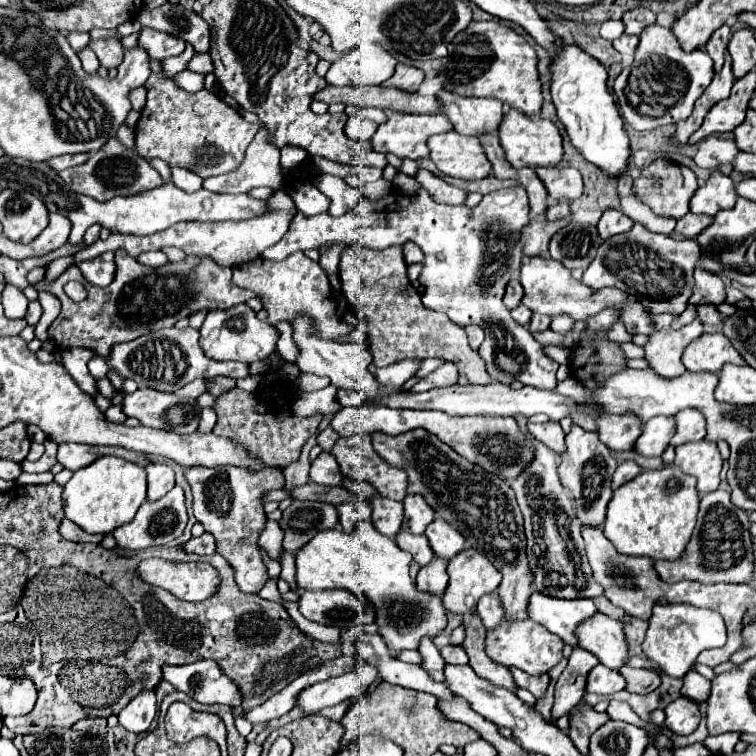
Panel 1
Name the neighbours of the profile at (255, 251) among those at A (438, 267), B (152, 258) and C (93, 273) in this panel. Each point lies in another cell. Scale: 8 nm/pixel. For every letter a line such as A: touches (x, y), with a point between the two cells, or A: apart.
A: touches (282, 235)
B: touches (147, 251)
C: touches (95, 256)

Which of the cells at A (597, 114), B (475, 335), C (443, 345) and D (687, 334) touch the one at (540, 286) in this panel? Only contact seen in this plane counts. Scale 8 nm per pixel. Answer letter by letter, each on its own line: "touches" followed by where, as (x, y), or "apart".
A: apart
B: apart
C: apart
D: touches (660, 330)

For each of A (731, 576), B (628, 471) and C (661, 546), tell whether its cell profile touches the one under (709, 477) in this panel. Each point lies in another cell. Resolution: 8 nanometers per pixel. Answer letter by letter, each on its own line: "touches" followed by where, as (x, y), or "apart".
A: touches (710, 491)
B: apart
C: touches (689, 475)

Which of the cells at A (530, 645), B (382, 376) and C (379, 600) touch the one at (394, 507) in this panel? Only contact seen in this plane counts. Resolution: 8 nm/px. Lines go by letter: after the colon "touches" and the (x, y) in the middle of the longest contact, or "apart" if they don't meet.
A: apart
B: apart
C: touches (379, 531)

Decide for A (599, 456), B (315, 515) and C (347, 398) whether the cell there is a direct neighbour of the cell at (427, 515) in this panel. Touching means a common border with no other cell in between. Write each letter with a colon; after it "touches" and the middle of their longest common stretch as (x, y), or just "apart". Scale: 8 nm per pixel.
A: apart
B: apart
C: apart

